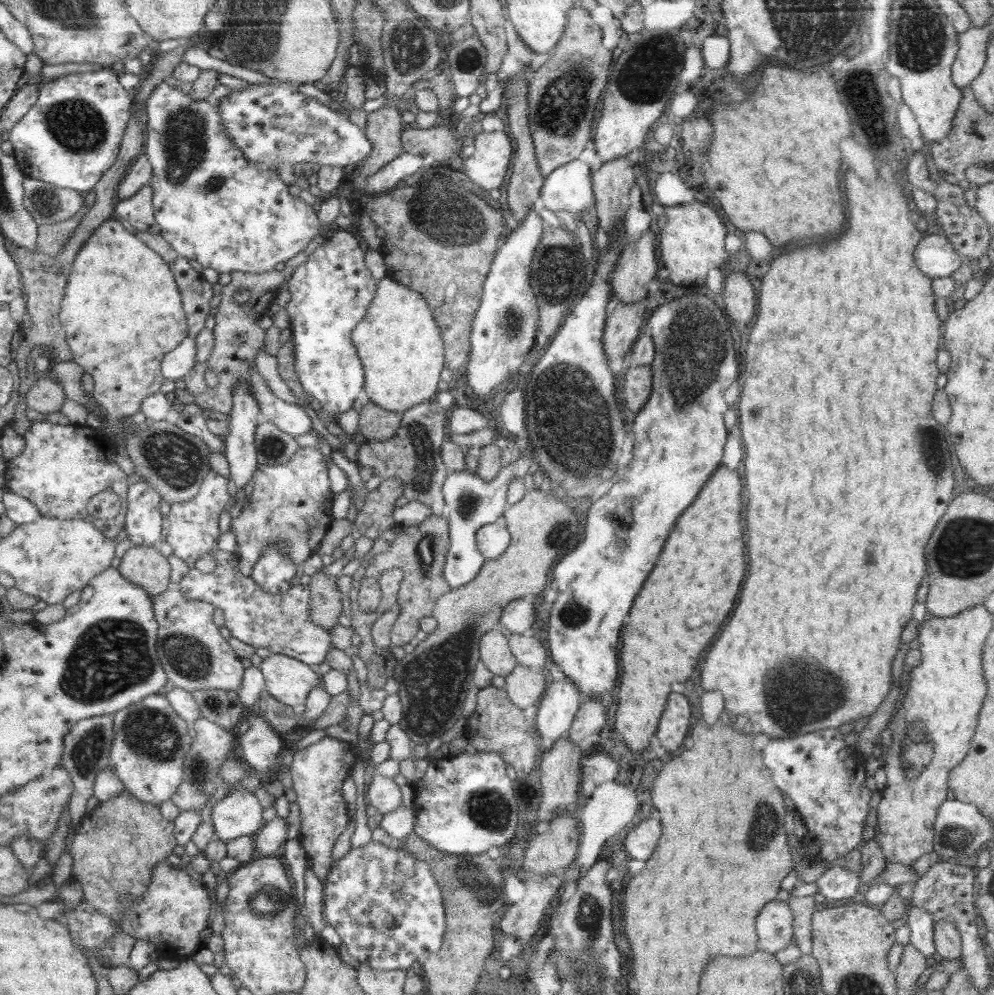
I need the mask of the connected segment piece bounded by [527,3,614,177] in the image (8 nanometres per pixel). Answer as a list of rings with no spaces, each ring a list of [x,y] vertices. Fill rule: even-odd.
[[[578,3],[568,12],[568,26],[562,40],[555,46],[556,52],[552,59],[548,59],[541,68],[531,74],[527,88],[528,120],[535,157],[539,171],[543,177],[548,176],[555,168],[578,159],[586,144],[592,138],[592,122],[594,122],[594,108],[602,96],[602,91],[608,84],[608,68],[614,60],[611,50],[602,46],[602,30],[594,24],[590,13]]]

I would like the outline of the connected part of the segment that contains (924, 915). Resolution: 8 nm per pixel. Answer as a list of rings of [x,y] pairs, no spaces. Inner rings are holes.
[[[908,906],[905,922],[910,927],[909,943],[914,948],[917,948],[925,957],[937,952],[933,941],[934,919],[927,910],[917,906]]]

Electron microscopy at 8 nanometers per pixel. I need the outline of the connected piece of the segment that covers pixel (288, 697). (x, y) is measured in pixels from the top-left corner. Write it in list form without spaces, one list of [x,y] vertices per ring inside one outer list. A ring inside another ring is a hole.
[[[270,653],[259,669],[265,676],[267,691],[286,706],[305,704],[308,693],[317,684],[322,684],[320,673],[301,660],[282,653]]]

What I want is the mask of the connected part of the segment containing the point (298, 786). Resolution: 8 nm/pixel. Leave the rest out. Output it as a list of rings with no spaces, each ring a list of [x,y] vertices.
[[[323,737],[316,744],[301,750],[296,750],[294,762],[290,764],[293,787],[296,792],[296,804],[300,807],[300,833],[297,839],[302,843],[307,860],[314,874],[324,880],[331,867],[332,848],[336,839],[351,819],[348,817],[348,807],[342,797],[344,780],[352,772],[357,761],[357,747],[333,737]]]

